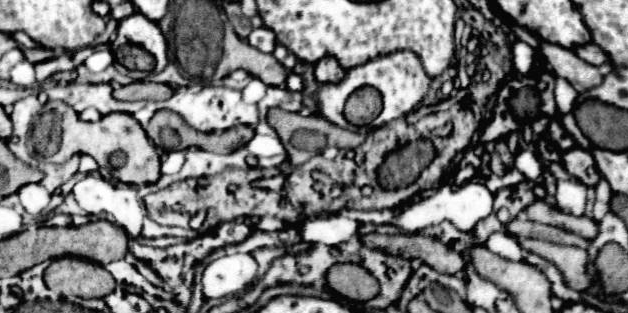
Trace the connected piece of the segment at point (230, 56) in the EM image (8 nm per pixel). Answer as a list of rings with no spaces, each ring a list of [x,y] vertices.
[[[225,20],[223,58],[221,58],[213,78],[221,80],[239,68],[243,68],[245,72],[253,74],[255,78],[263,80],[269,86],[283,86],[289,76],[289,70],[281,68],[281,64],[277,64],[277,58],[273,54],[265,54],[265,52],[253,48],[249,42],[241,40],[235,34],[229,20]]]

